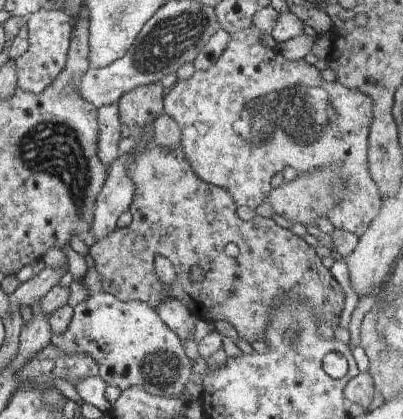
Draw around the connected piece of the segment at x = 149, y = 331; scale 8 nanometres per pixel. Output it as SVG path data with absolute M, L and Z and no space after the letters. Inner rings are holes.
M103 290L73 308L66 330L62 334L52 332L51 343L68 354L90 355L107 385L118 386L121 391L141 386L148 394L159 397L181 395L193 365L179 336L149 304L121 301Z

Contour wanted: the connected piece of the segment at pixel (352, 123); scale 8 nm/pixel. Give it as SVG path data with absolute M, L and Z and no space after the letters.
M254 24L231 34L228 46L209 69L197 70L188 80L177 80L167 91L163 98L164 112L180 127L185 157L203 181L225 188L237 206L249 206L254 210L272 190L270 179L280 172L283 174L286 167L294 167L300 174L340 163L341 179L346 182L346 198L343 194L328 219L334 228L361 237L383 205L367 162L369 130L373 123L372 99L340 81L325 81L318 68L304 59L289 61L277 48L262 45L261 34Z

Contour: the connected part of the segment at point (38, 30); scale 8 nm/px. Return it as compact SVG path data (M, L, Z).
M42 8L28 16L28 42L29 46L26 52L19 58L14 60L17 88L29 93L40 94L48 85L54 82L55 78L60 74L60 71L65 67L67 63L67 56L69 53L69 44L71 41L70 34L70 20L65 17L64 10L52 10Z

